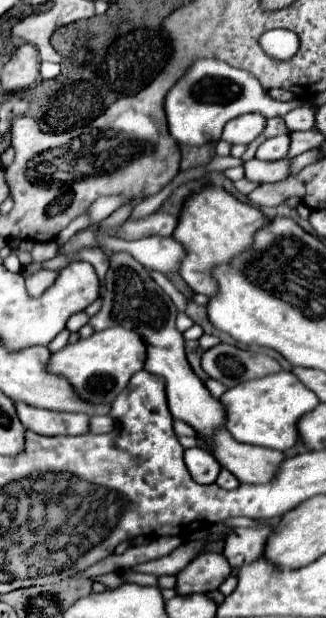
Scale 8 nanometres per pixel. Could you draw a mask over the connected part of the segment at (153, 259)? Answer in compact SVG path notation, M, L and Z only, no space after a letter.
M97 235L97 241L109 250L129 252L145 268L157 270L165 276L175 276L177 262L181 262L181 258L185 258L185 248L181 248L181 242L173 242L171 236L165 236L165 238L149 236L143 240L127 242L127 240L119 240L119 238Z

